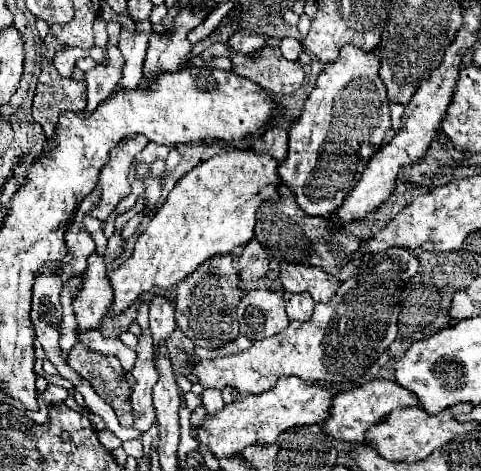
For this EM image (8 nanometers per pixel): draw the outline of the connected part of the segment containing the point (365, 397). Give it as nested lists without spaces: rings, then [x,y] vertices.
[[[374,379],[368,381],[366,385],[348,389],[340,395],[334,397],[332,401],[332,409],[330,409],[330,417],[324,423],[324,433],[342,439],[342,441],[364,441],[364,433],[376,425],[378,421],[384,421],[384,417],[388,417],[388,413],[392,413],[394,409],[402,409],[402,407],[416,407],[418,405],[418,397],[404,389],[402,385],[398,385],[396,381],[386,381],[386,379]]]

